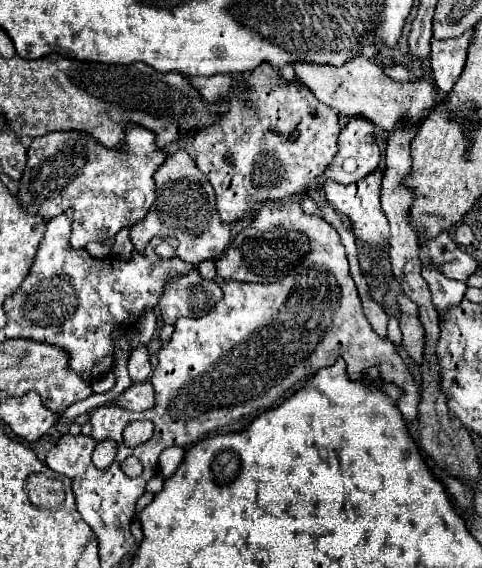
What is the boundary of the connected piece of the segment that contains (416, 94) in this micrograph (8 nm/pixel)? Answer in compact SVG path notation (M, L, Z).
M363 55L343 63L341 67L297 61L293 63L293 69L295 75L301 81L305 81L305 85L315 93L315 97L321 103L349 117L365 117L385 131L393 131L403 119L409 121L411 125L421 123L431 113L431 109L439 103L435 95L435 85L431 81L395 83L383 73L383 69L375 61Z

